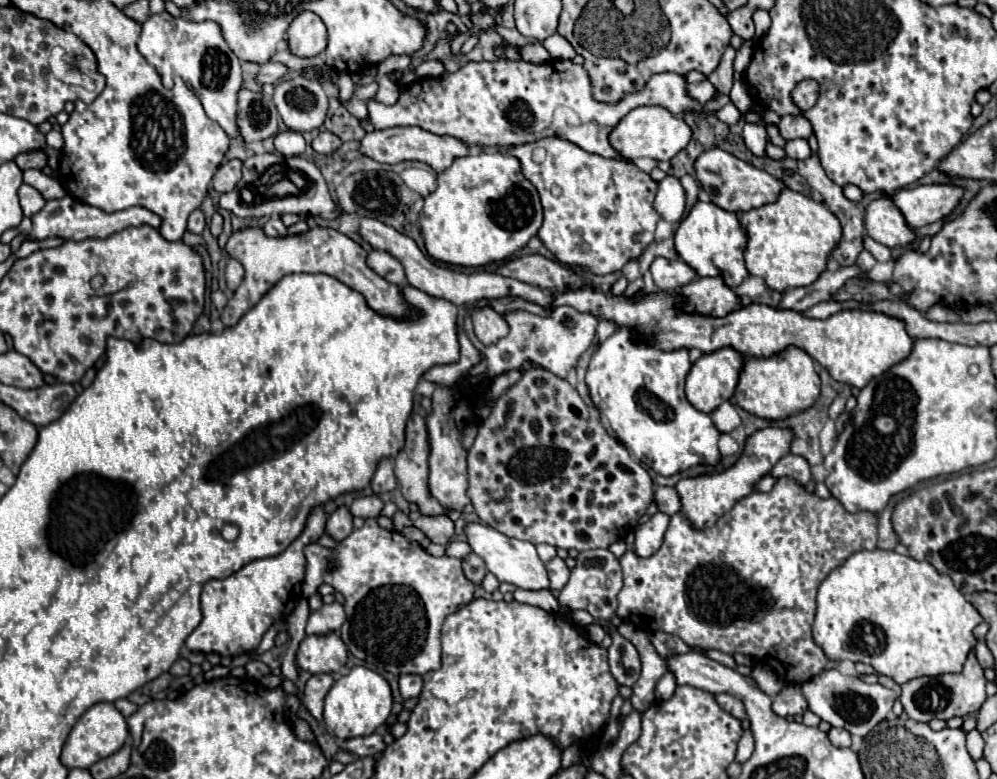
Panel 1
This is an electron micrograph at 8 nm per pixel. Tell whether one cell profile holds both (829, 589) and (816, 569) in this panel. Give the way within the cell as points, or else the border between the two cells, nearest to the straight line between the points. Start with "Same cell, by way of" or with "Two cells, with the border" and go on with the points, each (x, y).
Two cells, with the border (832, 663), (824, 650), (814, 642), (812, 636), (812, 624), (814, 623), (817, 610), (818, 588), (852, 554), (862, 550), (875, 550), (877, 547)

